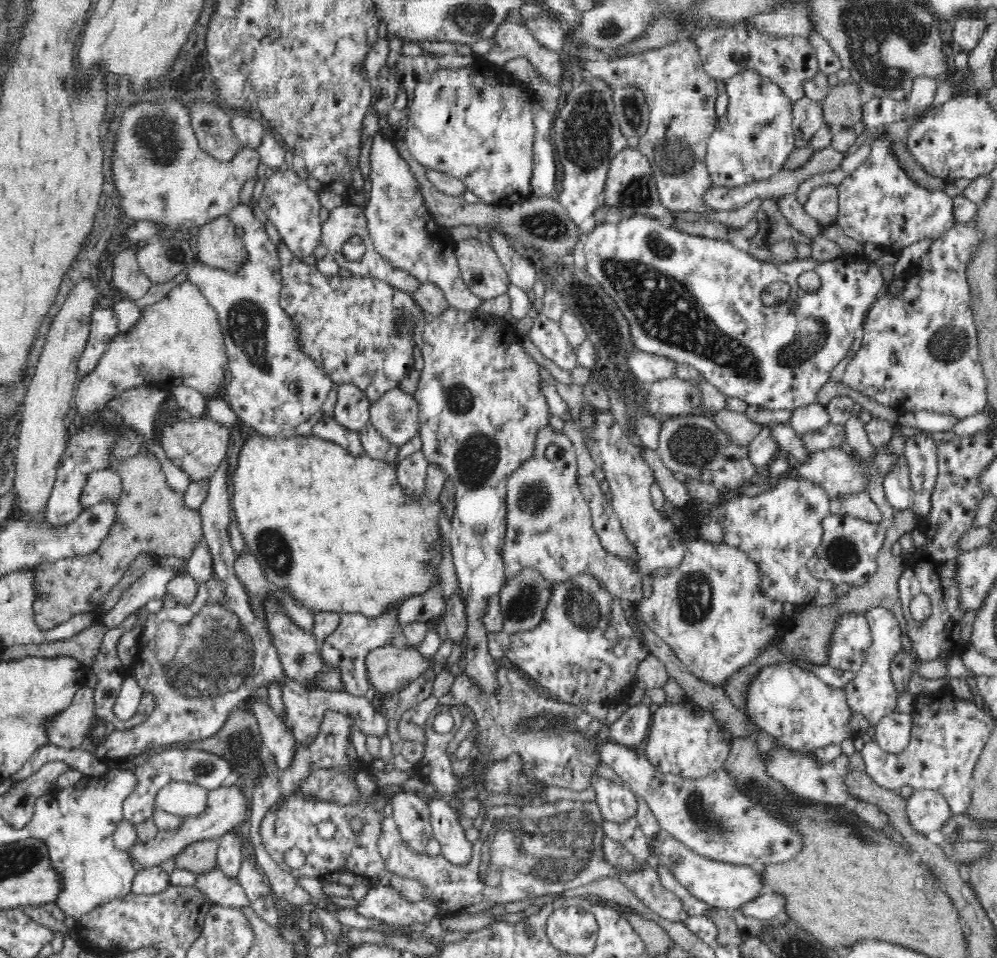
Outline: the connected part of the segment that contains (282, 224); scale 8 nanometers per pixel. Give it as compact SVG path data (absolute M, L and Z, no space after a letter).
M279 168L273 176L267 178L263 191L257 199L258 206L264 211L268 220L276 226L284 245L299 259L312 256L316 246L321 243L320 216L321 207L317 191L312 191L307 179L303 180L292 168Z

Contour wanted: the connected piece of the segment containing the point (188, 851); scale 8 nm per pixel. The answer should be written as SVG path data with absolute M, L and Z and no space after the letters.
M214 839L192 842L175 858L176 868L190 870L195 876L214 870L217 864L218 841Z

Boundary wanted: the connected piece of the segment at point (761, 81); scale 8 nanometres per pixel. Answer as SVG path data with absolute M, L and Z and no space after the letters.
M739 70L738 74L723 82L726 87L725 93L730 96L728 112L724 116L724 118L728 118L728 122L717 120L714 130L707 140L705 157L705 164L713 184L724 187L740 187L772 177L773 174L783 170L784 163L795 149L792 101L788 96L784 96L784 91L777 83L773 83L771 78L756 70Z

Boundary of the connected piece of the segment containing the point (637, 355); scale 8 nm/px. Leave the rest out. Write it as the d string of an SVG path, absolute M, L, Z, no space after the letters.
M636 350L625 353L627 366L635 379L644 385L652 384L658 380L677 377L677 363L658 354L649 354L648 352Z

